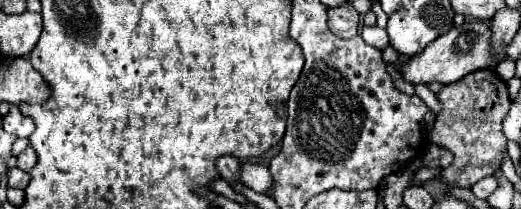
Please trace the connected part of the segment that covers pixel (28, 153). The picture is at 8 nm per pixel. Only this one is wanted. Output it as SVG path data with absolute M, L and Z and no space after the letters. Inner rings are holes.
M26 147L20 155L18 155L18 169L22 169L22 171L30 171L32 167L36 165L36 153L34 153L34 149L32 147Z

